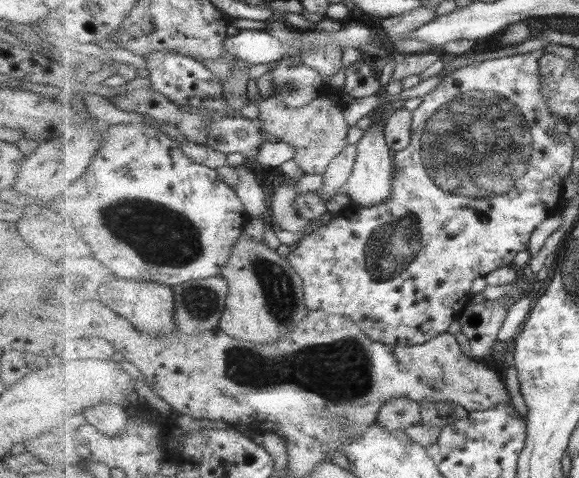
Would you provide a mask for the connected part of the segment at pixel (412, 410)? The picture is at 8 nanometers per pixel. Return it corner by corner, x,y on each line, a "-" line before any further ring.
406,397
391,400
382,409
379,421
390,432
408,431
413,426
422,424
422,404

